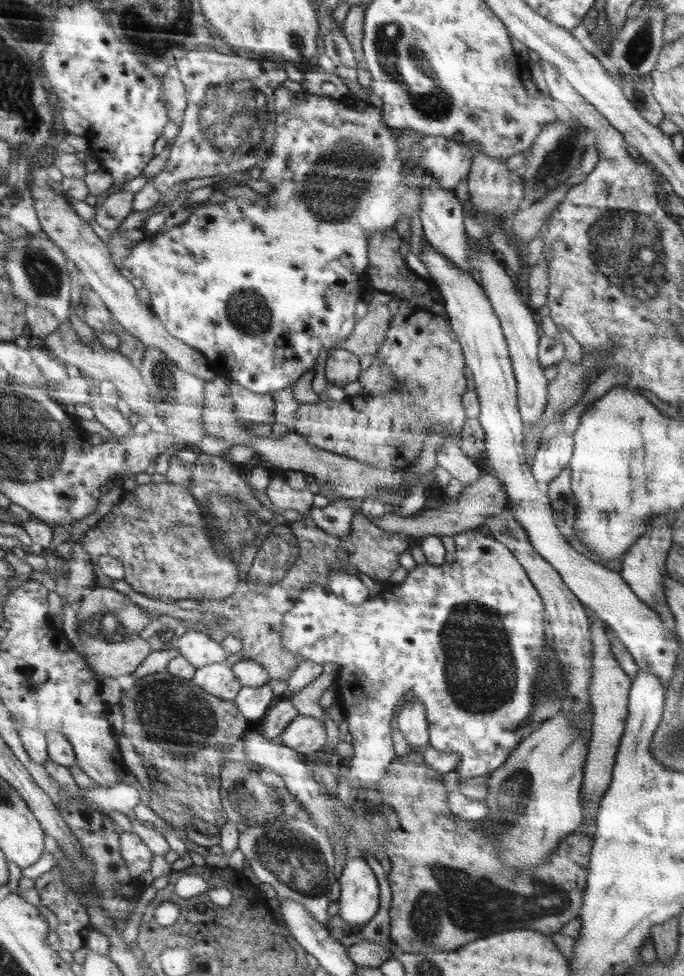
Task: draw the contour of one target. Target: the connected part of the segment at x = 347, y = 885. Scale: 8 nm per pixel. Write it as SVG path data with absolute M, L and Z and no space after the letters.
M360 856L349 857L338 879L341 886L338 916L360 930L378 912L380 888L370 866Z

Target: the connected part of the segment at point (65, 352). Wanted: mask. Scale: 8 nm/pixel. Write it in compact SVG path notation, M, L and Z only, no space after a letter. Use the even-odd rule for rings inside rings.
M64 321L59 324L59 327L46 335L44 338L44 347L47 348L51 355L58 361L66 364L77 366L86 378L91 378L94 382L110 381L115 384L119 392L120 399L122 398L131 408L131 412L136 412L140 416L144 416L148 410L156 414L156 408L150 404L150 395L148 389L143 383L143 378L139 373L139 369L130 363L130 359L121 355L118 351L107 349L101 345L98 339L94 339L91 343L82 343L80 336L74 331L70 321Z

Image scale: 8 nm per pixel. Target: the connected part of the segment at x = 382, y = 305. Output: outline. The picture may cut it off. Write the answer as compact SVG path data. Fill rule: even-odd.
M375 291L367 305L367 313L357 320L352 334L341 343L335 344L330 351L344 348L359 357L378 352L393 319L389 311L391 299L391 292Z

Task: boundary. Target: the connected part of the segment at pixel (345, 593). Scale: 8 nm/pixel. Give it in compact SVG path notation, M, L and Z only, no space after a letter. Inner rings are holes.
M334 567L328 572L327 590L350 604L362 604L370 596L369 588L357 575L348 574L343 569Z

